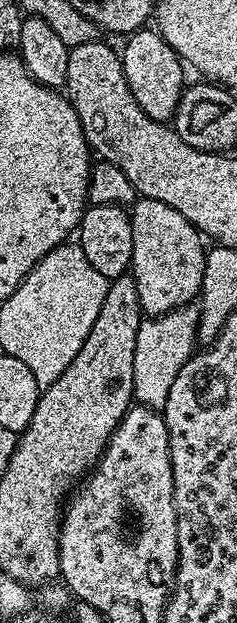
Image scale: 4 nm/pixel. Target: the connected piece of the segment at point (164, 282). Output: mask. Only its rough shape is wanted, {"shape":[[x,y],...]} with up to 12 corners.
{"shape":[[138,198],[131,274],[156,317],[201,294],[207,247],[183,213]]}

